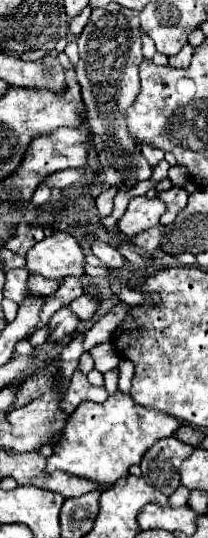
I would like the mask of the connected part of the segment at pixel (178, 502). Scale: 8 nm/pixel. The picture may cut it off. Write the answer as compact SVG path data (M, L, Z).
M179 485L179 487L169 495L169 505L171 505L171 507L187 505L187 497L189 497L189 489L185 489L183 485Z

